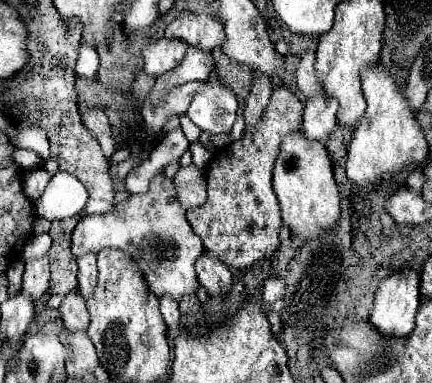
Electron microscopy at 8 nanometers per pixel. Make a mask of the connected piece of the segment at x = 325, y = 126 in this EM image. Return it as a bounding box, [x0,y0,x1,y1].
[303,94,339,140]

